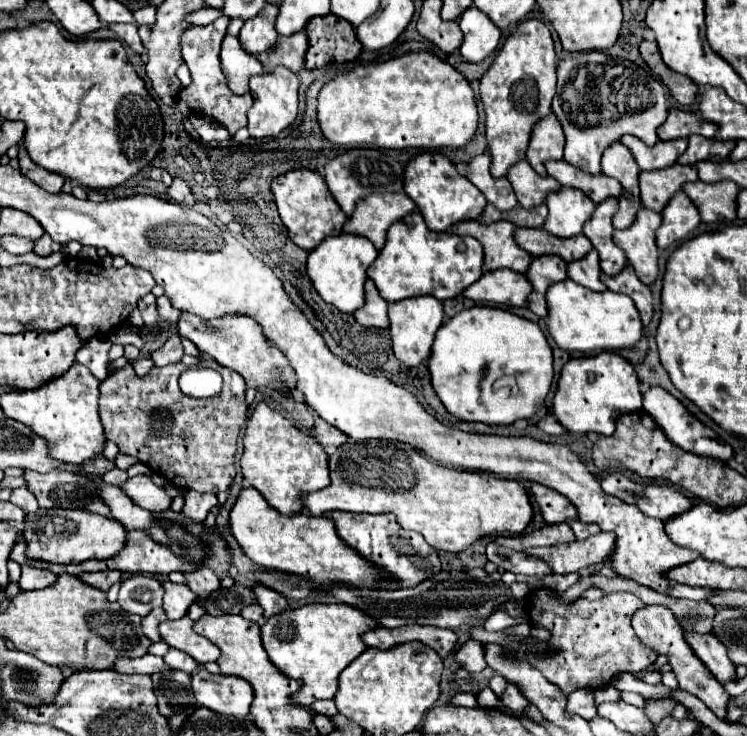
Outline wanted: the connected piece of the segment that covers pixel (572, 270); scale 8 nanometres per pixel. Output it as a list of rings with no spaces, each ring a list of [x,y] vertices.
[[[595,249],[589,251],[589,255],[585,255],[583,259],[569,263],[569,279],[573,279],[575,283],[579,283],[591,291],[605,291],[607,289],[601,281],[599,255]]]

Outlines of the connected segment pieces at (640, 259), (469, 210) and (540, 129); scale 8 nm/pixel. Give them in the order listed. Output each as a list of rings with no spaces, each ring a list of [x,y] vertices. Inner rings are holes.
[[[641,209],[629,229],[613,233],[613,243],[627,255],[631,267],[637,271],[639,279],[645,285],[653,285],[659,275],[659,249],[655,243],[655,231],[659,229],[659,225],[659,213]]]
[[[423,153],[409,161],[405,167],[405,193],[419,207],[425,223],[433,231],[451,231],[453,223],[479,219],[487,205],[483,193],[467,179],[455,171],[455,165],[441,153]]]
[[[551,113],[533,127],[527,149],[527,161],[541,177],[547,177],[545,163],[551,159],[563,159],[563,147],[565,135],[561,123],[557,123],[557,117]]]

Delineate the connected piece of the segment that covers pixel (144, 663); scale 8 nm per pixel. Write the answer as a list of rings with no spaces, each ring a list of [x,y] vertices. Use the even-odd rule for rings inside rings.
[[[145,653],[143,657],[137,657],[137,659],[117,659],[117,667],[113,667],[113,671],[117,673],[147,673],[147,675],[153,675],[153,673],[159,673],[159,671],[165,671],[169,669],[163,661],[163,657],[155,657],[151,653]]]

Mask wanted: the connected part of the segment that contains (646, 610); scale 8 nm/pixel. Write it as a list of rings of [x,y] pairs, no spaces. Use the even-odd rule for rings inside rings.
[[[645,605],[641,611],[637,611],[637,615],[633,615],[633,629],[637,633],[637,637],[647,645],[653,647],[653,651],[657,651],[659,655],[665,655],[669,659],[669,665],[679,681],[679,687],[693,693],[695,697],[699,697],[719,719],[725,719],[725,707],[729,701],[729,695],[725,693],[725,689],[721,687],[721,683],[717,683],[717,679],[703,667],[703,663],[693,655],[691,647],[685,643],[683,639],[683,629],[679,627],[677,619],[673,619],[673,613],[669,611],[669,607],[661,607],[661,605]]]

